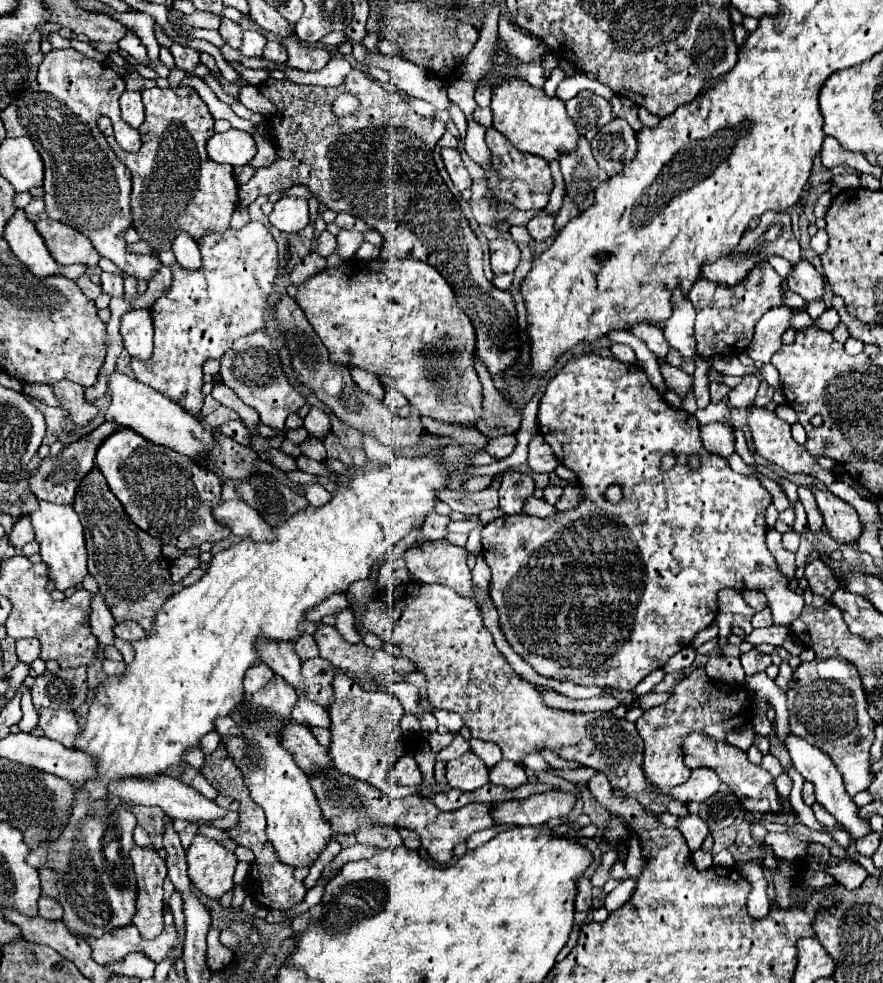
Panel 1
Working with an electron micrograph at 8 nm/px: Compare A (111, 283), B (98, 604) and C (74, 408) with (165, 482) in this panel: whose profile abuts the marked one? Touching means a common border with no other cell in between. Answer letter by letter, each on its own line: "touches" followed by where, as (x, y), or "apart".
A: apart
B: apart
C: apart

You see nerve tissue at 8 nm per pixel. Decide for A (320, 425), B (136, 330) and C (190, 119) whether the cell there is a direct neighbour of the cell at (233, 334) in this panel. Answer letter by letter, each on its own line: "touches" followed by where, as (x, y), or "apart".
A: apart
B: touches (152, 339)
C: touches (213, 231)

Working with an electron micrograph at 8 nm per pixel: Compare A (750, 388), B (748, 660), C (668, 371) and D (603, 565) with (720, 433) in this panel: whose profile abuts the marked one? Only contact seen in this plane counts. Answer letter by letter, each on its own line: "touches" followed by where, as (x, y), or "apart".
A: apart
B: apart
C: apart
D: touches (705, 448)

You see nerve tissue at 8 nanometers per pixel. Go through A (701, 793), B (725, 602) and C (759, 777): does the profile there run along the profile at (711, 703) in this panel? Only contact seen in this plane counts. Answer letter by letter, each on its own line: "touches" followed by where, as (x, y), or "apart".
A: touches (687, 778)
B: apart
C: touches (704, 736)

